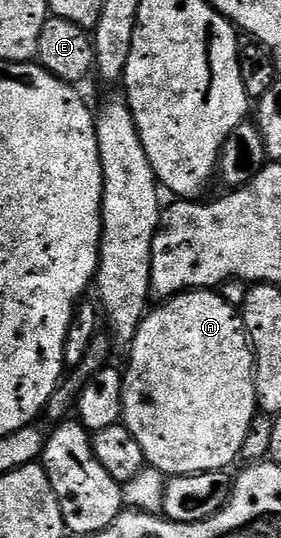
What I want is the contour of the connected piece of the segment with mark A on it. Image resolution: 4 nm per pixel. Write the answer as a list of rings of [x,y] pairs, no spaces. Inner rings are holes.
[[[216,289],[186,290],[183,294],[176,294],[173,298],[154,305],[139,324],[131,345],[128,347],[129,367],[124,367],[123,377],[123,415],[124,425],[139,440],[139,448],[143,448],[145,460],[156,470],[163,471],[166,476],[179,474],[202,474],[208,470],[224,471],[234,461],[238,461],[243,440],[247,436],[247,428],[251,428],[251,420],[259,413],[257,408],[257,393],[255,392],[255,376],[253,375],[253,347],[249,345],[249,338],[245,334],[245,325],[241,319],[238,307],[227,304]]]

